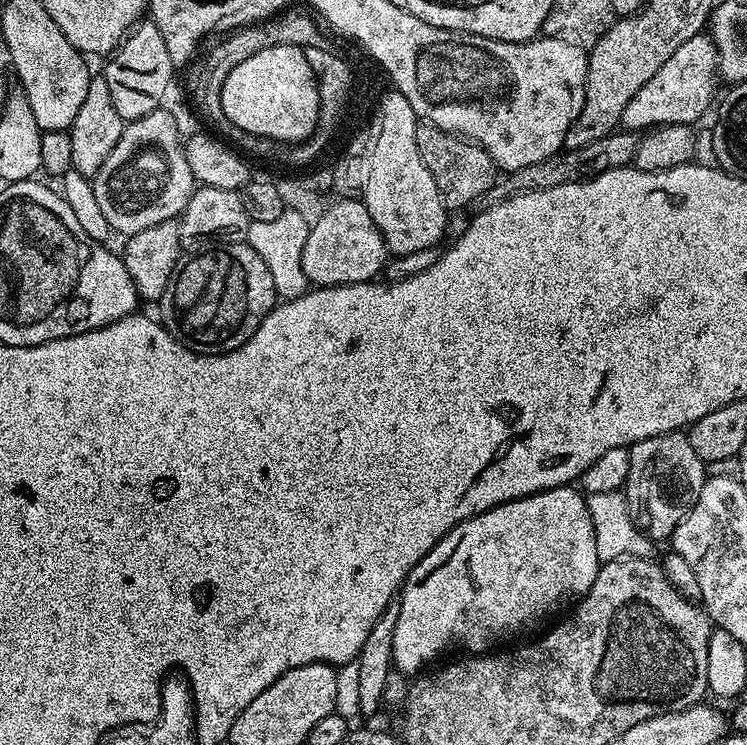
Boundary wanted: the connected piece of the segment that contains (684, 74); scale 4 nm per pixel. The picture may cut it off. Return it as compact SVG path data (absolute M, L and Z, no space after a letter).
M701 34L690 38L670 59L662 65L662 70L626 102L626 110L622 110L620 124L628 130L651 130L662 124L695 125L713 107L712 95L718 85L716 71L716 47L711 35Z

